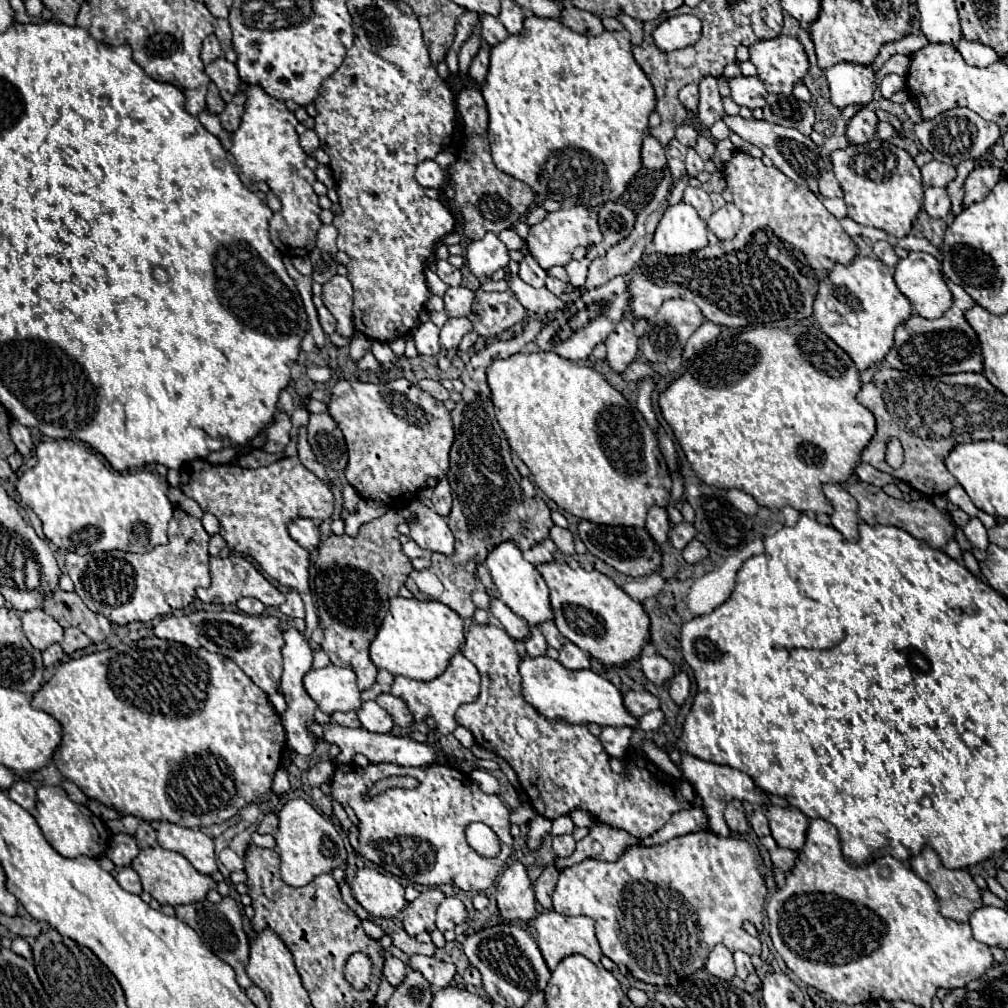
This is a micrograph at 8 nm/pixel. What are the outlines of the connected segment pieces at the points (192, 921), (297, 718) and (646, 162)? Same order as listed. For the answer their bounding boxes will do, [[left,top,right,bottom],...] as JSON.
[[175,897,253,989],[281,627,317,755],[641,135,667,171]]

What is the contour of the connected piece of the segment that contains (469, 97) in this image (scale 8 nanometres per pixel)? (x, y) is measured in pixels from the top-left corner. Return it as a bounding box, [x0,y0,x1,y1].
[447,89,535,241]

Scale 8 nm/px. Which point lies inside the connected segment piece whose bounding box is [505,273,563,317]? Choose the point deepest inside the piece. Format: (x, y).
(540, 301)

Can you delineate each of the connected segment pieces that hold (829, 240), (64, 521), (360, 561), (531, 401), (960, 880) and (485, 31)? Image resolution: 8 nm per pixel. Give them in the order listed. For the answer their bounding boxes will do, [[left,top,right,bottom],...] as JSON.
[[627,151,857,327],[17,439,173,555],[315,509,413,691],[487,353,673,527],[911,847,981,921],[481,15,509,47]]

